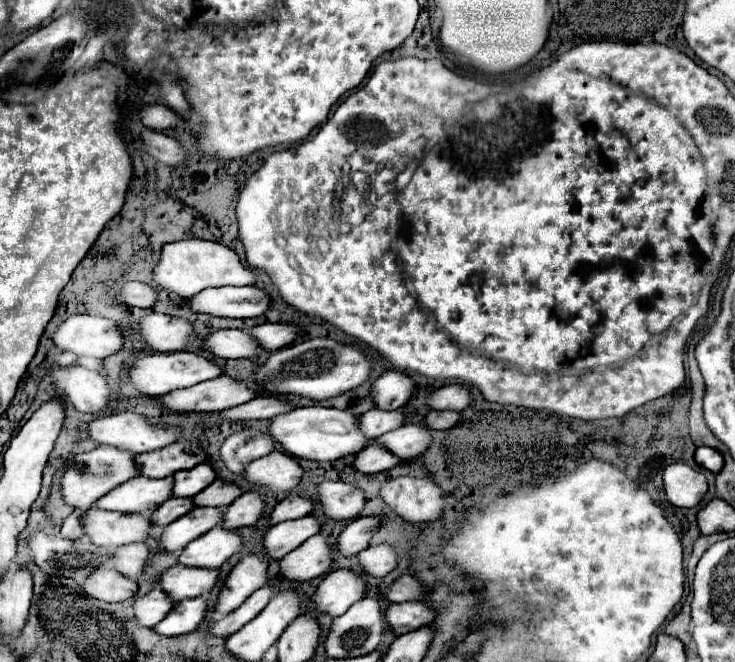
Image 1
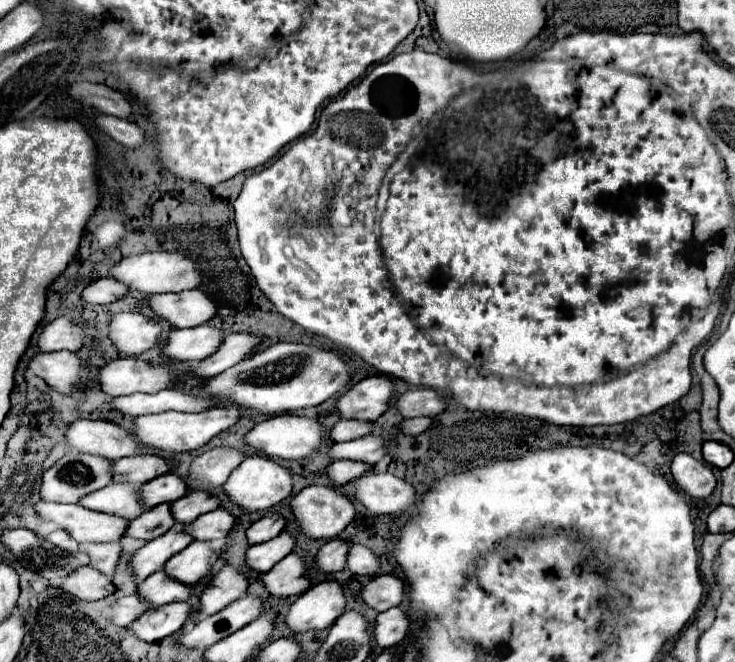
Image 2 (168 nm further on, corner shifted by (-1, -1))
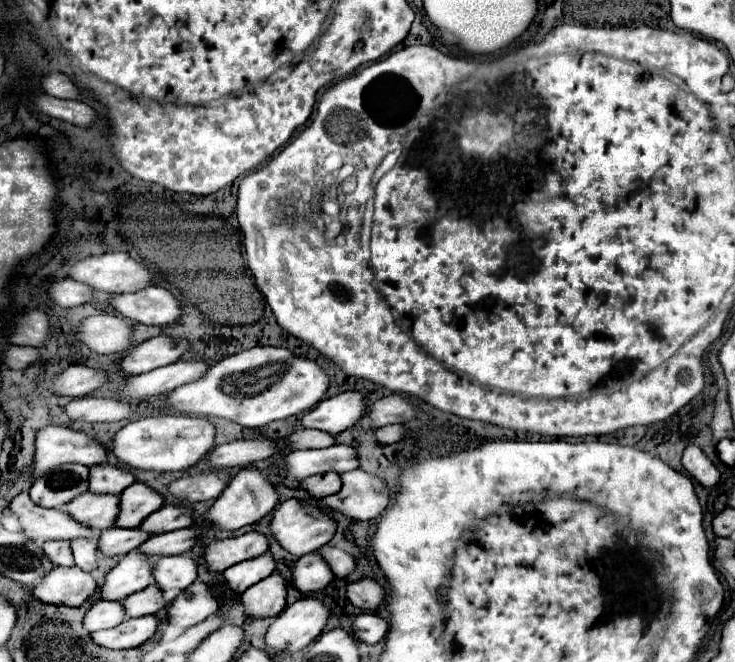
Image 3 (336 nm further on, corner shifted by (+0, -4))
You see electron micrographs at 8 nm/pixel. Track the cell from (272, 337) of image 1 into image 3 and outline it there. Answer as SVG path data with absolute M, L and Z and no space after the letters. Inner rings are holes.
M179 360L173 362L169 366L161 366L155 368L153 372L145 372L139 376L131 376L125 386L121 390L117 390L117 394L121 398L129 398L129 400L143 400L149 396L159 396L159 394L167 394L177 386L183 386L191 380L197 380L205 374L205 370L209 368L209 362L205 360Z

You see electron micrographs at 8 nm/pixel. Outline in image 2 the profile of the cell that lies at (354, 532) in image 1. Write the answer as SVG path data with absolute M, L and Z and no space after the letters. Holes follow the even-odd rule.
M332 539L328 541L320 551L318 551L318 557L316 557L316 563L318 563L318 569L320 571L342 571L346 567L346 553L350 551L352 543L348 539Z

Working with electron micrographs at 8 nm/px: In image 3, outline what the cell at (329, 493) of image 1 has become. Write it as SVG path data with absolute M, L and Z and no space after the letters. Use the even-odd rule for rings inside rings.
M287 500L283 504L279 504L275 510L273 510L273 516L271 516L271 522L269 522L269 528L275 536L275 540L291 554L295 556L305 556L309 552L315 552L319 550L321 546L325 546L333 534L335 534L335 520L329 518L321 508L317 506L311 506L309 502L299 502L299 500Z

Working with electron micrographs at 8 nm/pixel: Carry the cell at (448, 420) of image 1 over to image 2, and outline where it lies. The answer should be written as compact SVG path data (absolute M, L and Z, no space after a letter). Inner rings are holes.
M416 417L416 419L404 419L400 423L400 429L408 435L420 435L424 433L428 427L432 425L432 419L430 417Z

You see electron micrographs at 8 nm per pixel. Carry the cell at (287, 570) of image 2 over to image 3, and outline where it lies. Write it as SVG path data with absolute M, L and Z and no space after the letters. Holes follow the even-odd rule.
M273 572L265 580L253 584L241 594L241 606L245 616L255 618L273 618L285 608L287 600L287 586L281 574Z

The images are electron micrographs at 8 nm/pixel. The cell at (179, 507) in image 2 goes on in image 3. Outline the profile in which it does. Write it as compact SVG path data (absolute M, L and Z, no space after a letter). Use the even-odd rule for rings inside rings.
M161 506L157 512L149 514L139 528L149 534L165 534L171 530L179 528L189 528L191 526L191 510L181 508L181 506Z

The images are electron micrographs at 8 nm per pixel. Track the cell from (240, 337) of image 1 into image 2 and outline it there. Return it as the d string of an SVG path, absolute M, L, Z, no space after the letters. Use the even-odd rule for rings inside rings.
M206 323L192 329L176 329L168 337L164 357L172 361L204 361L218 351L222 341L224 333Z

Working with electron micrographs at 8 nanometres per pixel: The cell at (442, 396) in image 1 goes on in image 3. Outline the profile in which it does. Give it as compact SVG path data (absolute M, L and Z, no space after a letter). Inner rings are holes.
M399 394L385 396L369 406L369 418L375 428L387 424L403 424L415 416L415 408Z

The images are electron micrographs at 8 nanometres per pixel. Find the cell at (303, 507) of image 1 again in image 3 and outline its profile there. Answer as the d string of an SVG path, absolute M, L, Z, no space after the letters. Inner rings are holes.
M249 532L237 538L225 538L225 540L211 542L203 552L203 560L211 572L223 574L233 564L265 554L267 548L269 548L269 540L263 534Z

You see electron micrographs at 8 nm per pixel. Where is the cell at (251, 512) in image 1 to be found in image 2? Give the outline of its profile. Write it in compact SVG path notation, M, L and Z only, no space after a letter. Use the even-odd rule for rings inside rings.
M220 507L216 511L210 511L210 513L198 517L194 523L186 525L186 531L194 539L212 541L212 539L224 539L232 531L234 525L236 525L236 517L230 511Z

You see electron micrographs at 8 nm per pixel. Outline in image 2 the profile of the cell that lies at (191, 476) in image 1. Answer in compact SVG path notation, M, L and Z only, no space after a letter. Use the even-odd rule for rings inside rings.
M166 473L142 485L142 503L146 507L156 507L160 503L174 503L182 499L188 491L186 481L176 473Z

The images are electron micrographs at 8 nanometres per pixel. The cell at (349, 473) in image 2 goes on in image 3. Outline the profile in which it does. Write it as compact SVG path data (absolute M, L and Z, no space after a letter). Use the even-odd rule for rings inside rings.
M335 472L317 474L317 476L313 476L313 478L305 478L305 480L301 482L301 488L307 490L313 498L321 500L321 498L325 498L325 496L329 496L329 494L339 492L339 488L341 488L341 478L339 478L339 474L335 474Z

